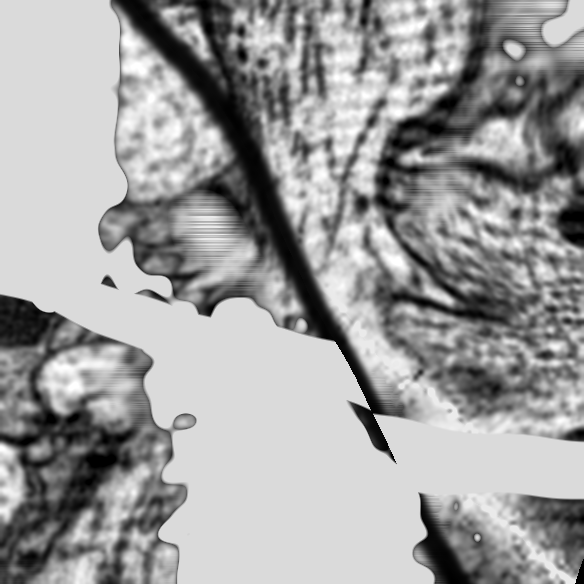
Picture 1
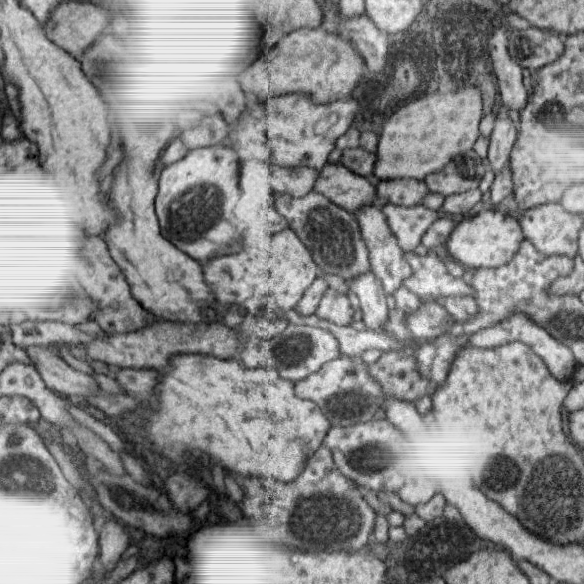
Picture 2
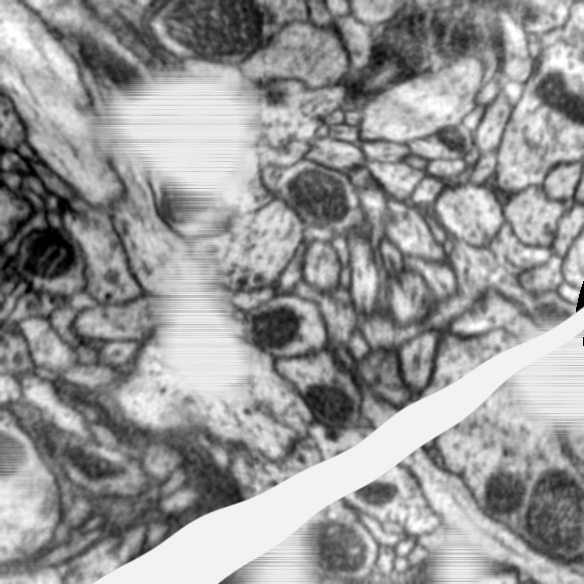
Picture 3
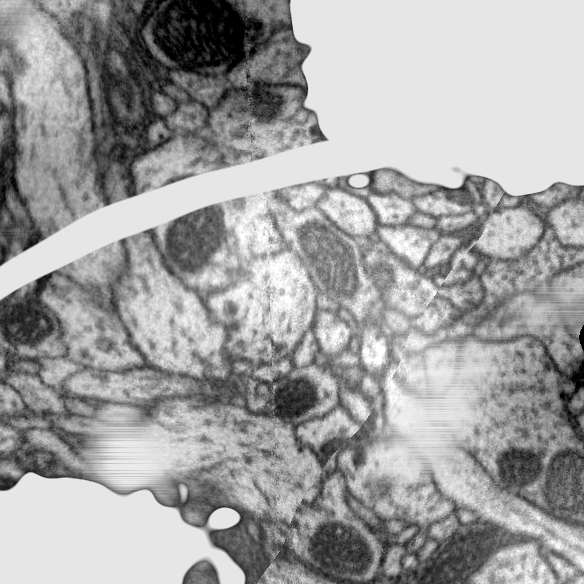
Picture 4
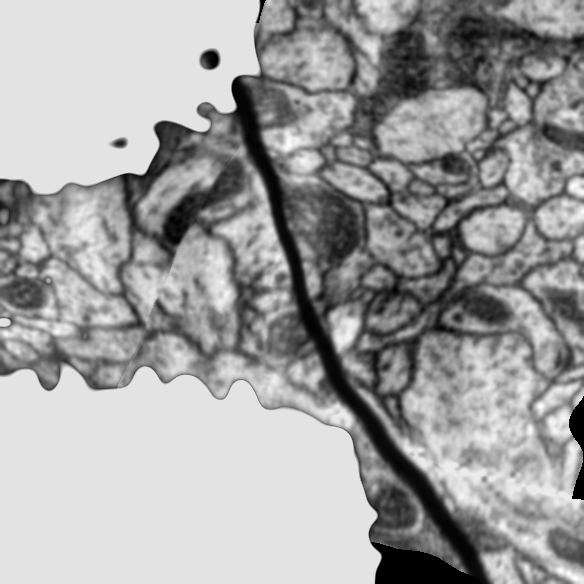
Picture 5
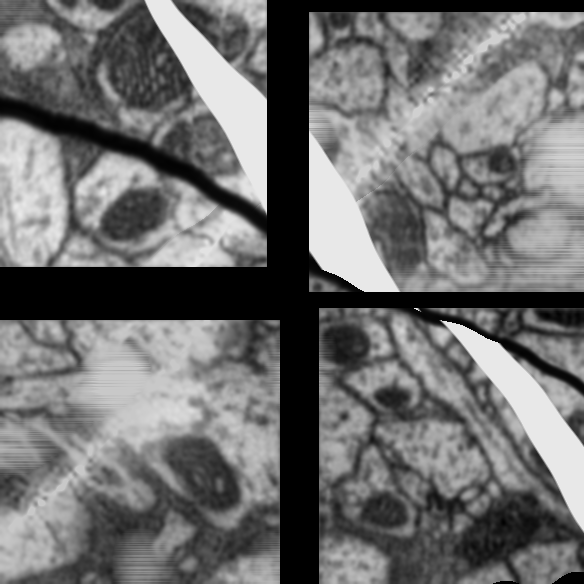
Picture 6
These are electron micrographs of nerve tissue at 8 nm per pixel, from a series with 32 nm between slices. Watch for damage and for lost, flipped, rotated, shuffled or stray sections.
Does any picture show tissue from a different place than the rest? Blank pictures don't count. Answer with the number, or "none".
1

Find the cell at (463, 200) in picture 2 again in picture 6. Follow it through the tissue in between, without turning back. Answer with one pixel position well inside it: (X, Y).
(495, 193)

